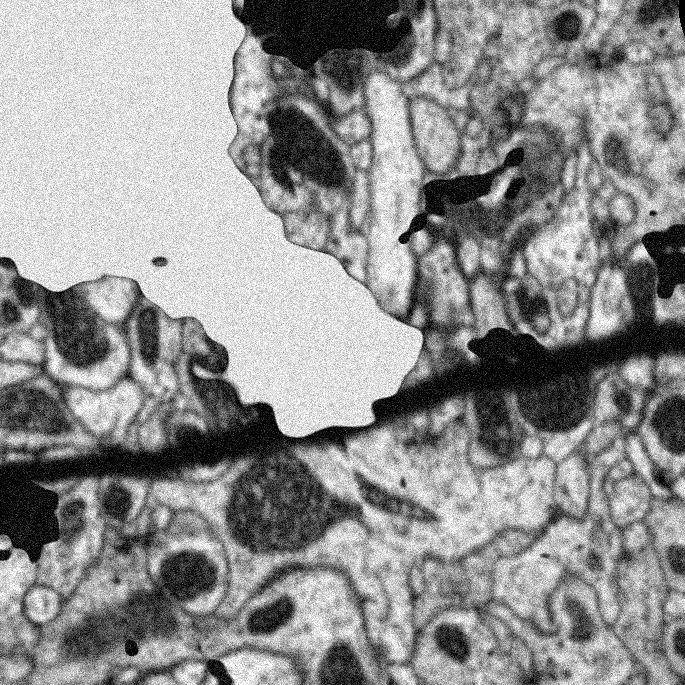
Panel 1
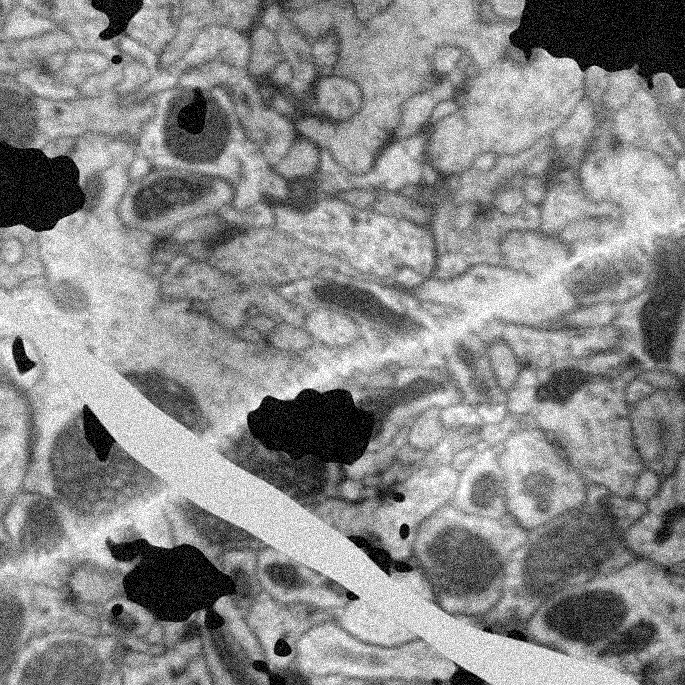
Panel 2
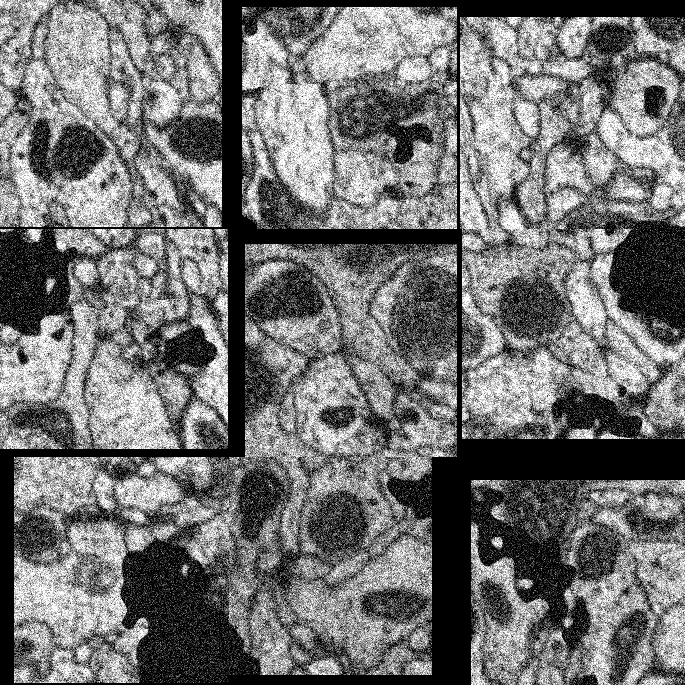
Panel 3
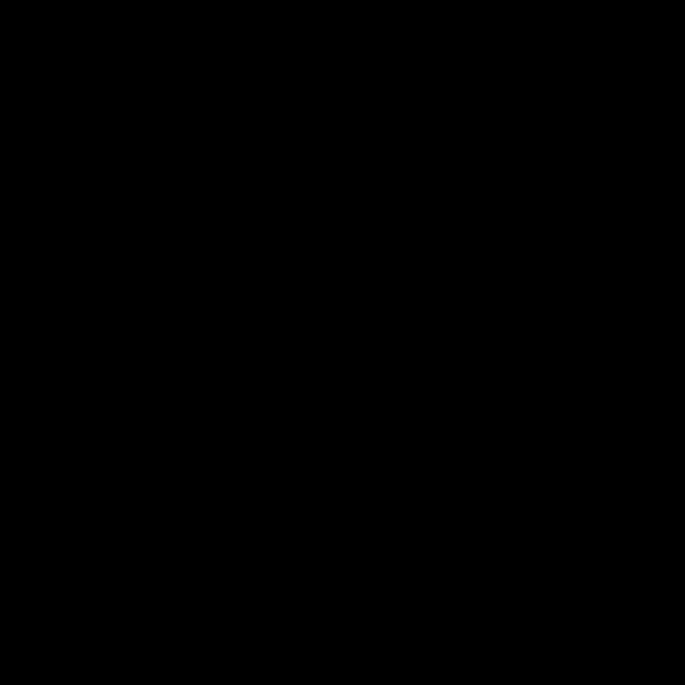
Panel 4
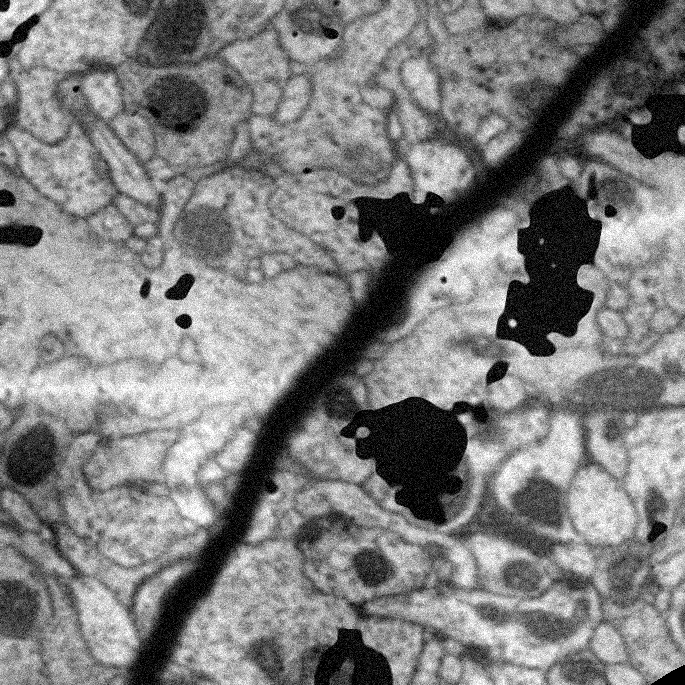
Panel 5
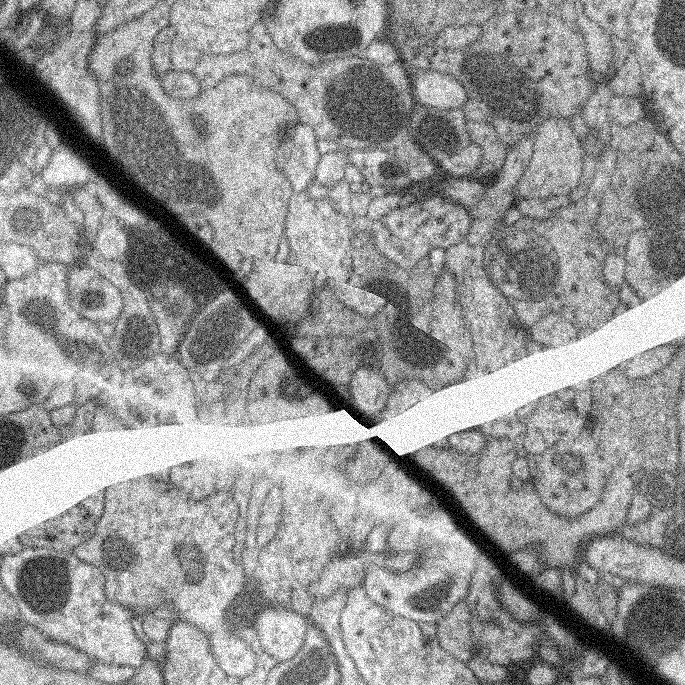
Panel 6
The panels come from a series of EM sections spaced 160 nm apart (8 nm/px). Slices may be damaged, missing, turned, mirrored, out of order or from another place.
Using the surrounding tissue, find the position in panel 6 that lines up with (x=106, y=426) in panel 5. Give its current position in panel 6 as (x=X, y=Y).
(x=496, y=651)

